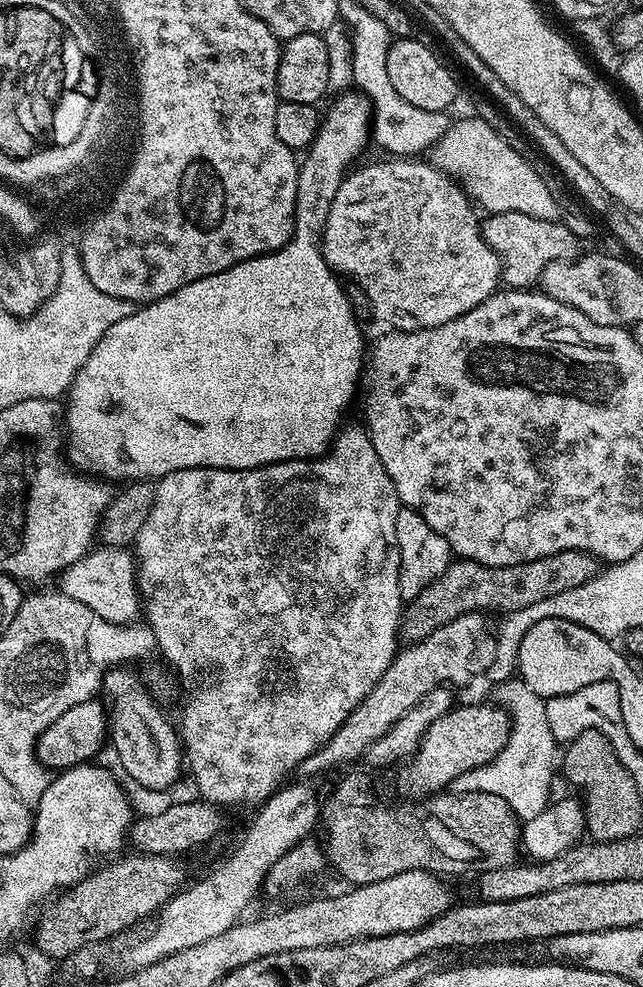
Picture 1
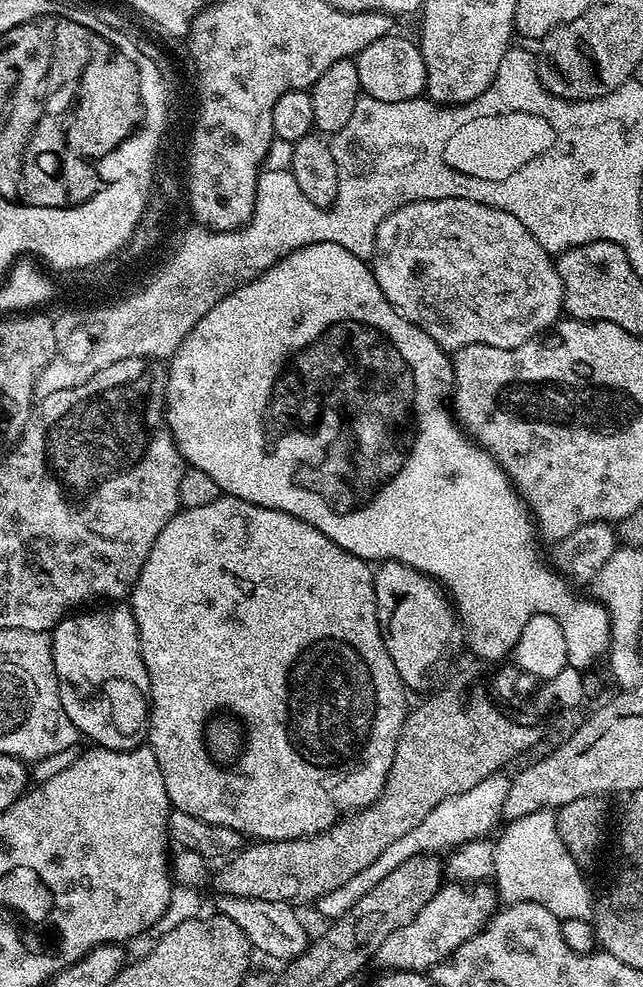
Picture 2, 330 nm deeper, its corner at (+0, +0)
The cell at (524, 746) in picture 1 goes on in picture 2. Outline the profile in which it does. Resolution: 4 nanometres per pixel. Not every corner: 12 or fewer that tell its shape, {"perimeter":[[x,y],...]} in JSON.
{"perimeter":[[482,778],[438,802],[366,870],[318,902],[339,920],[410,858],[487,837],[512,781]]}

